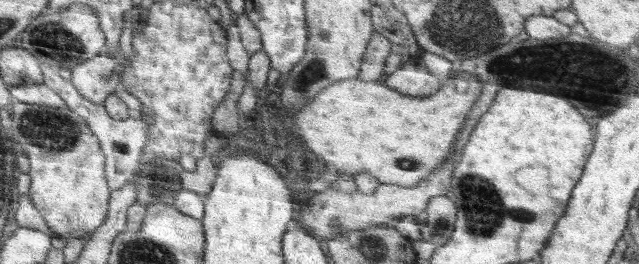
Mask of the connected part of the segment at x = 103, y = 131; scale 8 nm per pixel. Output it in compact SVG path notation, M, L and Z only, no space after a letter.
M51 62L42 63L45 71L45 83L62 96L64 102L68 106L86 118L91 129L97 134L101 140L103 149L105 150L107 161L107 177L109 178L110 190L113 192L122 188L137 172L141 161L143 146L148 136L147 123L143 118L138 117L137 112L130 112L126 120L113 120L110 111L105 104L98 104L86 98L74 84L73 79L66 79L60 74L60 68Z

